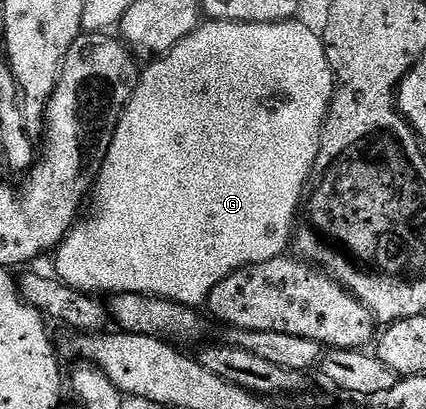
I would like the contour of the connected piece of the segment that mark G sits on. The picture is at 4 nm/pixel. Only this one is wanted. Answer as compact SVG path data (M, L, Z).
M217 19L204 21L201 22L194 33L190 33L181 43L174 45L174 49L170 49L162 56L153 58L151 62L141 70L140 82L137 83L134 93L130 97L130 101L118 121L118 129L114 133L112 144L104 158L104 164L102 165L100 174L96 177L94 198L91 200L91 203L93 202L92 220L90 220L89 223L83 223L83 221L77 222L72 230L68 232L68 236L62 240L60 246L56 248L54 252L54 258L56 258L56 271L54 270L55 278L65 283L67 287L72 287L75 291L85 292L93 297L154 295L157 299L169 299L171 303L180 303L183 307L196 309L201 305L207 304L208 294L214 289L214 285L218 285L228 275L233 275L234 272L240 271L250 265L262 265L271 259L281 258L281 256L287 252L284 251L287 247L289 250L290 244L294 239L294 224L298 218L300 196L304 193L304 187L308 184L308 178L312 172L312 166L318 157L320 134L322 133L324 122L328 116L328 106L332 104L332 94L336 92L336 79L332 76L330 61L326 57L323 38L321 38L317 32L315 35L306 24L300 22L301 21L289 21L287 23L231 23L230 21L218 21Z

